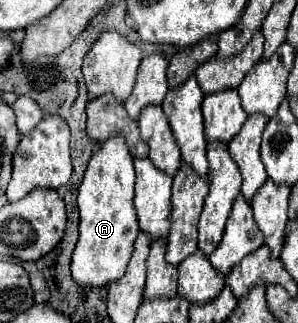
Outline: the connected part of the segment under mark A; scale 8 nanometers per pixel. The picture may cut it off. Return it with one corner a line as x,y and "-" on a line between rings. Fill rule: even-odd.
113,136
89,160
85,178
79,186
79,242
73,250
71,274
81,288
103,288
125,274
133,242
139,234
133,210
133,158
123,136

